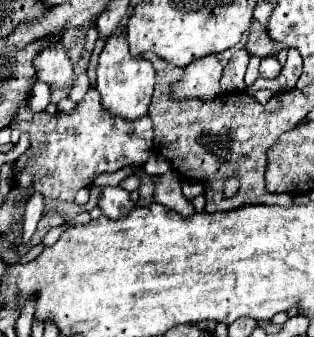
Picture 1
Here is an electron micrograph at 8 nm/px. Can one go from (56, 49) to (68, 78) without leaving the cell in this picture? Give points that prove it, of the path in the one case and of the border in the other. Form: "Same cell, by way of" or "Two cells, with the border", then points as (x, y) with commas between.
Same cell, by way of (62, 63)

